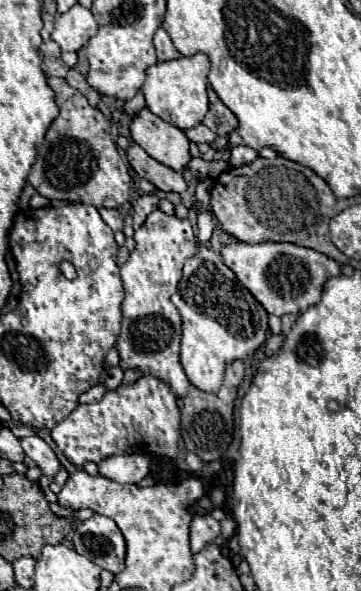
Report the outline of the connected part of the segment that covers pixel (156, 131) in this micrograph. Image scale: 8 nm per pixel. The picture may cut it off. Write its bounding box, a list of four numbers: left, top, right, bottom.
[130,108,190,172]

